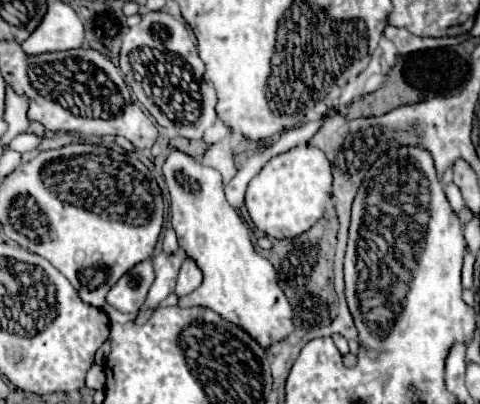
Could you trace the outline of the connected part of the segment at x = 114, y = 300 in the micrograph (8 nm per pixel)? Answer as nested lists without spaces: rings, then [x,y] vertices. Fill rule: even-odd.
[[[146,259],[134,265],[128,273],[124,273],[118,279],[118,283],[108,291],[106,301],[124,313],[136,311],[142,307],[152,281],[154,281],[154,269],[152,263]]]

